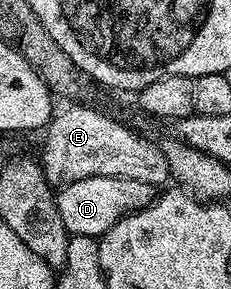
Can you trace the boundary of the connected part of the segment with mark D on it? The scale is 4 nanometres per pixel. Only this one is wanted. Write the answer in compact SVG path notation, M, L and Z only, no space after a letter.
M110 175L77 179L73 183L65 183L62 188L62 191L56 192L57 208L59 217L63 217L65 230L70 235L100 237L110 231L124 215L143 210L155 198L154 184Z

